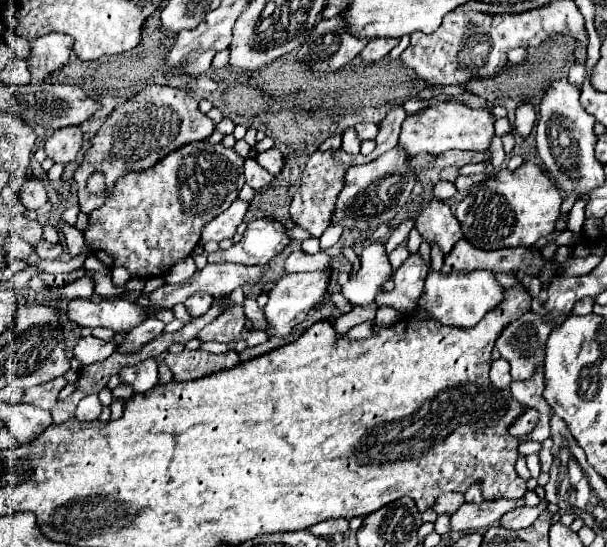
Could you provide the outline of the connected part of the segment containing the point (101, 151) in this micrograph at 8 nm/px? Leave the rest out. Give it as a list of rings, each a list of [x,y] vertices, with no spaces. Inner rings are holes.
[[[145,85],[139,93],[135,93],[129,101],[125,101],[123,105],[119,105],[119,107],[115,107],[113,109],[113,113],[105,119],[105,123],[101,125],[101,129],[97,131],[97,135],[91,139],[91,147],[87,149],[87,153],[85,153],[85,157],[83,157],[83,161],[81,161],[81,165],[79,165],[79,169],[75,171],[75,183],[77,183],[77,197],[79,197],[79,207],[81,207],[81,211],[83,213],[91,213],[91,211],[95,211],[95,209],[99,209],[99,207],[103,207],[103,203],[107,201],[107,197],[109,197],[109,193],[107,191],[111,191],[113,187],[115,187],[115,181],[121,177],[121,175],[125,175],[125,173],[131,173],[131,171],[143,171],[143,169],[149,169],[151,165],[155,165],[157,161],[161,161],[163,157],[167,157],[171,151],[175,151],[175,149],[179,149],[179,147],[183,147],[183,145],[187,145],[187,143],[193,143],[193,141],[201,141],[201,139],[207,139],[211,133],[215,131],[215,123],[205,115],[205,113],[201,113],[199,111],[199,107],[197,107],[197,101],[187,93],[187,91],[181,91],[181,89],[175,89],[175,87],[169,87],[169,85]],[[93,171],[103,171],[105,175],[107,175],[107,191],[103,191],[101,195],[91,195],[91,193],[87,193],[87,189],[85,189],[85,183],[87,183],[87,175],[89,173],[93,173]]]

